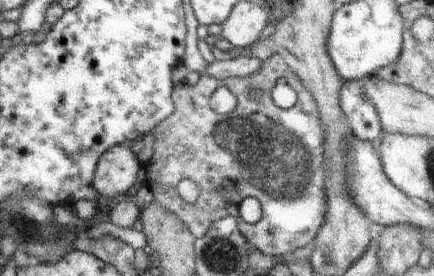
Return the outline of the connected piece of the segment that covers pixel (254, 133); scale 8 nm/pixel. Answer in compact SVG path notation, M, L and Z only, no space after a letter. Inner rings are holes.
M277 54L266 59L260 69L250 76L225 78L221 82L209 75L201 75L195 86L184 83L172 93L173 113L156 125L155 153L147 162L146 184L154 195L155 203L175 214L194 239L205 235L205 232L220 219L233 216L242 223L238 205L226 202L219 195L219 185L230 179L236 181L241 199L255 197L261 204L262 217L259 222L244 227L244 237L252 249L259 249L265 255L283 256L293 253L299 247L310 246L319 228L324 224L327 211L327 198L324 185L326 170L324 169L325 134L316 101L311 97L300 79L290 70L283 57ZM278 79L285 80L297 94L297 103L288 110L282 110L271 101L271 89ZM219 86L225 86L239 103L231 113L216 114L210 107L210 97ZM253 87L263 89L262 98L255 98ZM182 179L193 180L200 188L201 195L195 204L185 202L177 192L177 183Z

